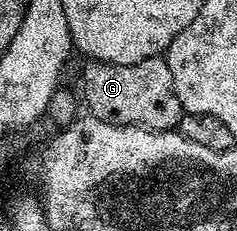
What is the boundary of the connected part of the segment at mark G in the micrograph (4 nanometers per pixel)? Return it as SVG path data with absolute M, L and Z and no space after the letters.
M166 57L141 60L137 64L109 64L94 60L86 63L83 70L83 98L87 101L86 113L92 118L114 126L136 126L142 130L171 132L183 119L184 109L173 88L173 72L169 72Z

